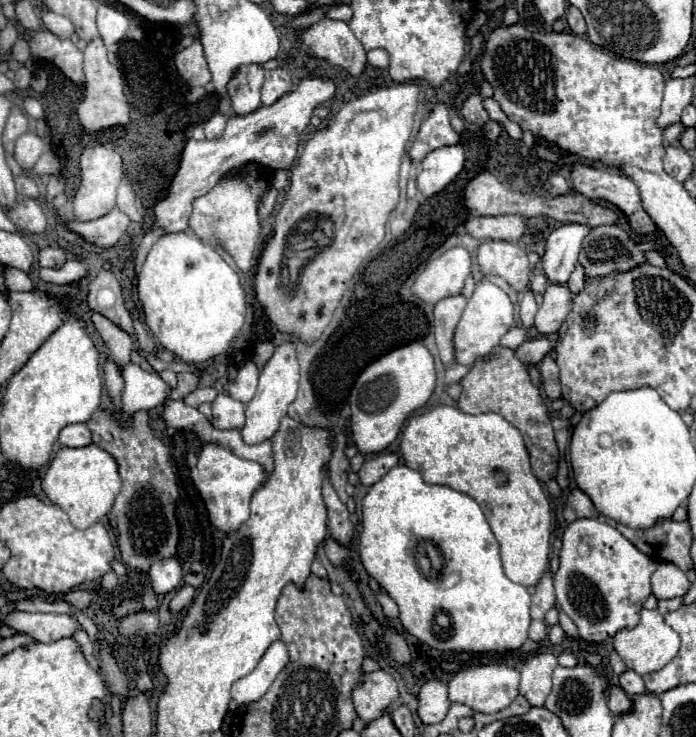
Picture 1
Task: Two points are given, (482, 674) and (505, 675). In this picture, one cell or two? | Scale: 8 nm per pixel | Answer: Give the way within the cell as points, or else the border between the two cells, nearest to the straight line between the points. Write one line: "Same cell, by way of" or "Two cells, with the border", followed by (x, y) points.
Same cell, by way of (493, 677)

